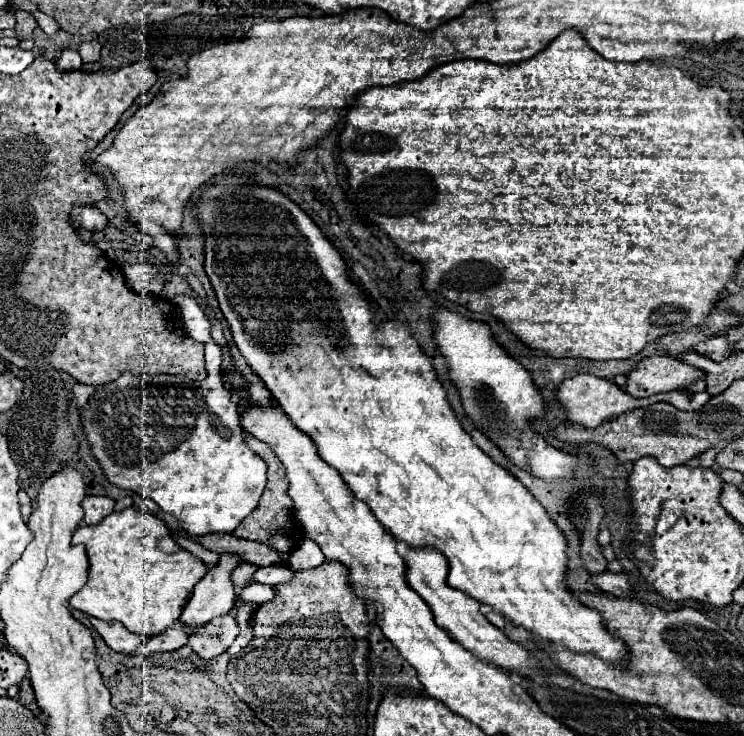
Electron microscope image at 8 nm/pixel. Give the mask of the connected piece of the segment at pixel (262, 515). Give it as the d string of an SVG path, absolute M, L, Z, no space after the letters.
M260 444L260 450L256 448L254 452L260 454L264 458L264 462L268 464L268 484L260 496L258 508L242 524L238 524L238 528L232 534L236 538L254 540L254 542L270 546L272 550L276 550L280 554L280 558L290 558L290 552L296 546L298 538L304 538L304 530L300 528L300 524L294 520L292 512L290 512L294 508L294 504L292 504L292 498L286 494L288 480L284 480L284 466L280 464L280 460L276 460L276 454L266 448L266 444Z

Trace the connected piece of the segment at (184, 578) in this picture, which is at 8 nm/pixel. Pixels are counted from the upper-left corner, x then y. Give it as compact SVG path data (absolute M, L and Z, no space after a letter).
M126 508L122 512L112 512L106 516L100 524L96 526L86 526L82 524L76 528L72 536L72 544L84 544L86 546L86 556L88 556L88 582L82 586L80 592L76 592L68 602L72 608L98 618L98 620L118 620L122 622L130 632L136 632L144 638L156 636L164 632L172 622L178 620L180 612L188 604L192 590L196 582L206 574L206 564L192 556L190 552L182 550L174 538L170 536L168 528L164 526L162 520L156 516L138 512L136 508Z

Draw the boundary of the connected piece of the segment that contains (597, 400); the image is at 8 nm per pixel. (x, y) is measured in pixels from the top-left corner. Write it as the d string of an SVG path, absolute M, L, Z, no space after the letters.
M578 374L578 376L570 378L570 380L564 380L558 386L556 400L564 408L564 418L568 422L582 424L586 428L596 428L596 426L600 426L600 424L604 424L608 420L614 420L622 412L628 412L628 410L634 410L634 408L642 406L638 398L632 398L630 394L624 394L622 388L618 388L612 380L590 376L590 374Z

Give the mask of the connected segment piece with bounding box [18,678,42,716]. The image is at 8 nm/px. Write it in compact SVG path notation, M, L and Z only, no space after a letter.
M24 678L20 684L18 684L18 688L20 688L20 692L18 692L18 702L22 704L22 706L26 706L28 710L32 710L32 714L34 716L40 716L42 712L40 712L40 708L36 706L36 700L34 700L34 692L32 692L32 686L30 686L30 680L28 678Z

